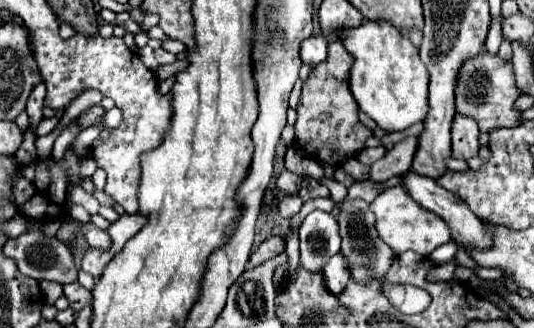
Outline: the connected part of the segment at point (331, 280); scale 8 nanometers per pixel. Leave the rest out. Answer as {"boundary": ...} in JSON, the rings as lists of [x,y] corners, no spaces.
{"boundary":[[[341,253],[333,255],[333,259],[325,265],[323,275],[325,275],[323,279],[325,279],[325,283],[327,283],[327,291],[329,291],[329,293],[337,293],[337,295],[339,295],[339,293],[343,291],[345,283],[349,283],[349,279],[351,279],[345,257],[343,257]]]}

